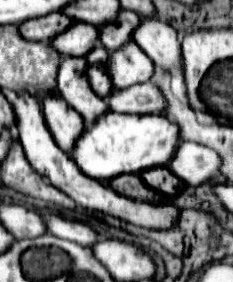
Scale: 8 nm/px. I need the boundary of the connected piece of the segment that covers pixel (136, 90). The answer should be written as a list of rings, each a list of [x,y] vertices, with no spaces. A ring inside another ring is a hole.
[[[151,81],[113,89],[105,101],[115,113],[161,113],[165,109],[165,101]]]

